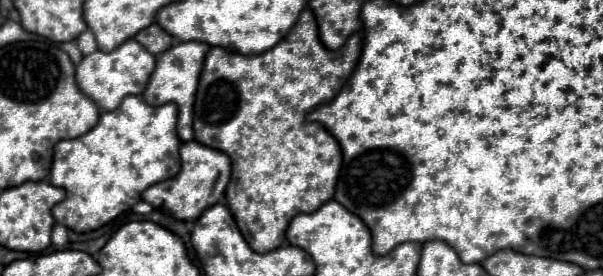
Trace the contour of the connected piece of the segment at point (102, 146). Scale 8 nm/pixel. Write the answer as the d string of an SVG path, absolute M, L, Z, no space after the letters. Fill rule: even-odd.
M126 96L116 110L102 112L100 122L90 132L74 140L60 140L54 146L50 182L66 190L66 198L52 208L54 220L74 232L90 232L108 224L122 212L130 210L148 186L180 172L178 148L180 138L176 134L176 106L172 102L168 106L148 106L140 96Z

